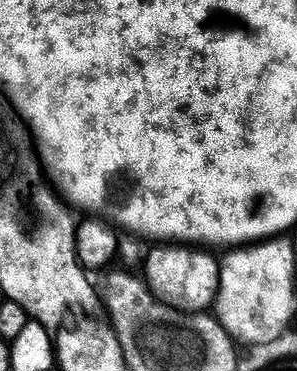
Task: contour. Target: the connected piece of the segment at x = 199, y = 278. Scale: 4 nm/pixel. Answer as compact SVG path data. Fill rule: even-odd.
M158 245L155 251L146 259L146 283L150 291L163 303L163 308L175 307L179 313L209 312L218 300L221 289L221 266L219 260L214 260L207 250L191 249L186 245Z

